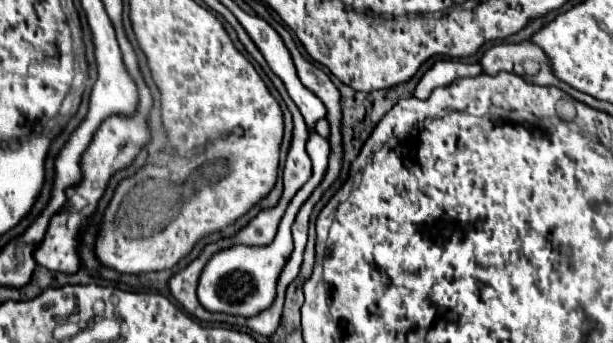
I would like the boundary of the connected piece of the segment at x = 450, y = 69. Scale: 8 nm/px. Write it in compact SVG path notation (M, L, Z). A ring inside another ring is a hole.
M437 60L419 80L419 84L415 88L415 98L427 100L435 88L449 86L451 82L455 82L459 78L477 76L481 72L483 72L483 68L477 62L469 64L469 62L461 62L461 60Z

